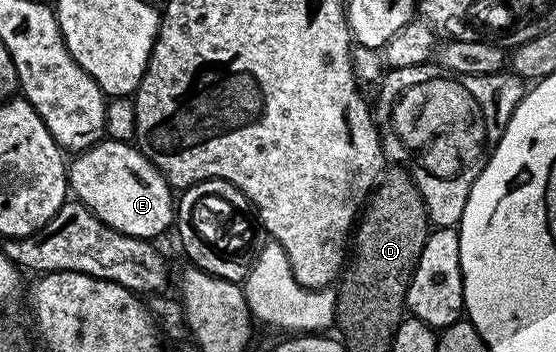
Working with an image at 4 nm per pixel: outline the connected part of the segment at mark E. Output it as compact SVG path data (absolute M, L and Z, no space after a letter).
M102 139L97 144L84 149L68 162L67 180L72 196L85 204L103 223L117 232L127 236L157 239L165 228L172 226L175 221L175 193L165 174L160 173L151 162L141 154L140 149L128 141L110 141Z

